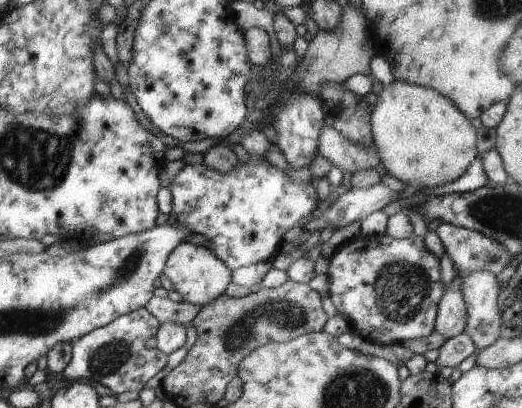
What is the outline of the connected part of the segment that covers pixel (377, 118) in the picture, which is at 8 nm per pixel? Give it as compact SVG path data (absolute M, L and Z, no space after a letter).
M394 79L391 84L385 86L380 95L378 95L377 105L374 107L373 111L371 111L370 116L372 136L374 139L373 146L378 151L382 172L393 175L393 177L396 177L399 181L408 185L409 189L412 191L420 187L424 192L431 193L434 192L437 187L441 188L443 185L459 179L459 177L461 177L473 163L473 160L479 156L479 151L477 150L478 129L473 126L471 120L461 112L448 97L441 95L441 93L437 92L435 89L425 88L421 85L410 84L407 82L400 82Z

